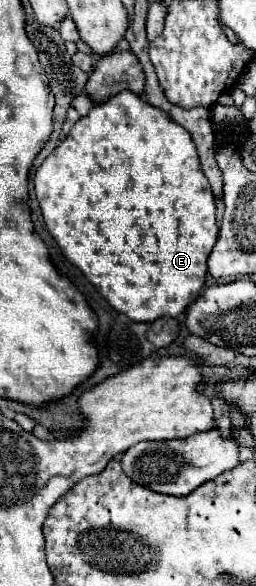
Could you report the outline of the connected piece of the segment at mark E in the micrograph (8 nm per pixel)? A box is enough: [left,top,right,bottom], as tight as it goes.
[34,90,218,322]

